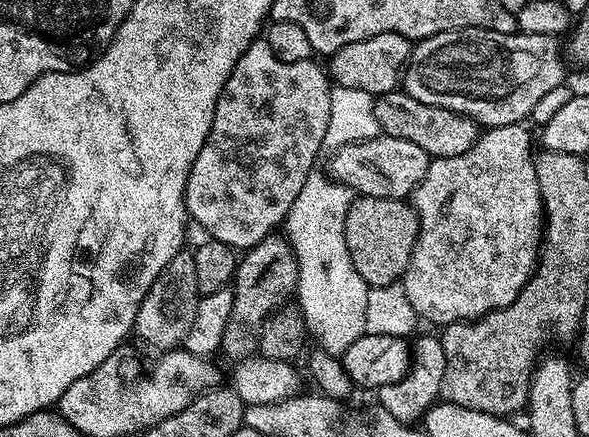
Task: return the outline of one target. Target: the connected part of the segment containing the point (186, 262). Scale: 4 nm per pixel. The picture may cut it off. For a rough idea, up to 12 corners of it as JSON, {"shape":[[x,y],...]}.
{"shape":[[179,253],[138,306],[133,334],[154,353],[181,348],[199,298]]}

